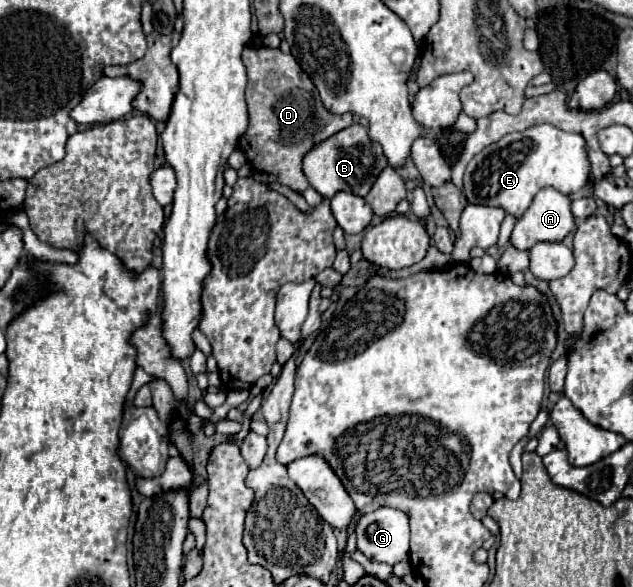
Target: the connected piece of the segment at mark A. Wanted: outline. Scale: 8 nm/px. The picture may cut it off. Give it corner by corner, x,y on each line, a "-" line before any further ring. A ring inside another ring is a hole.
543,187
533,205
515,223
511,243
527,251
539,241
563,241
575,227
575,217
571,213
571,199
553,187

